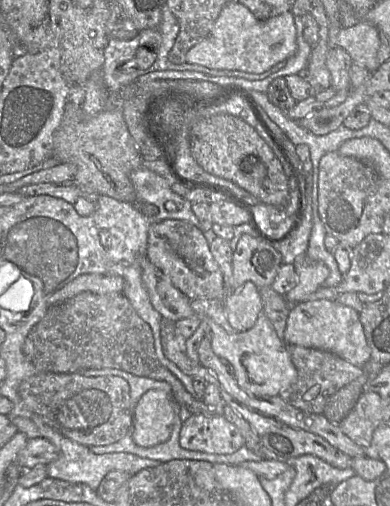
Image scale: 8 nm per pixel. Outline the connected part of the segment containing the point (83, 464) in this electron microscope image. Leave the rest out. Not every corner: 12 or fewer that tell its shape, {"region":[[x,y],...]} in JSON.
{"region":[[43,421],[35,424],[59,450],[47,476],[96,490],[110,471],[132,476],[159,461],[131,453],[94,454]]}

